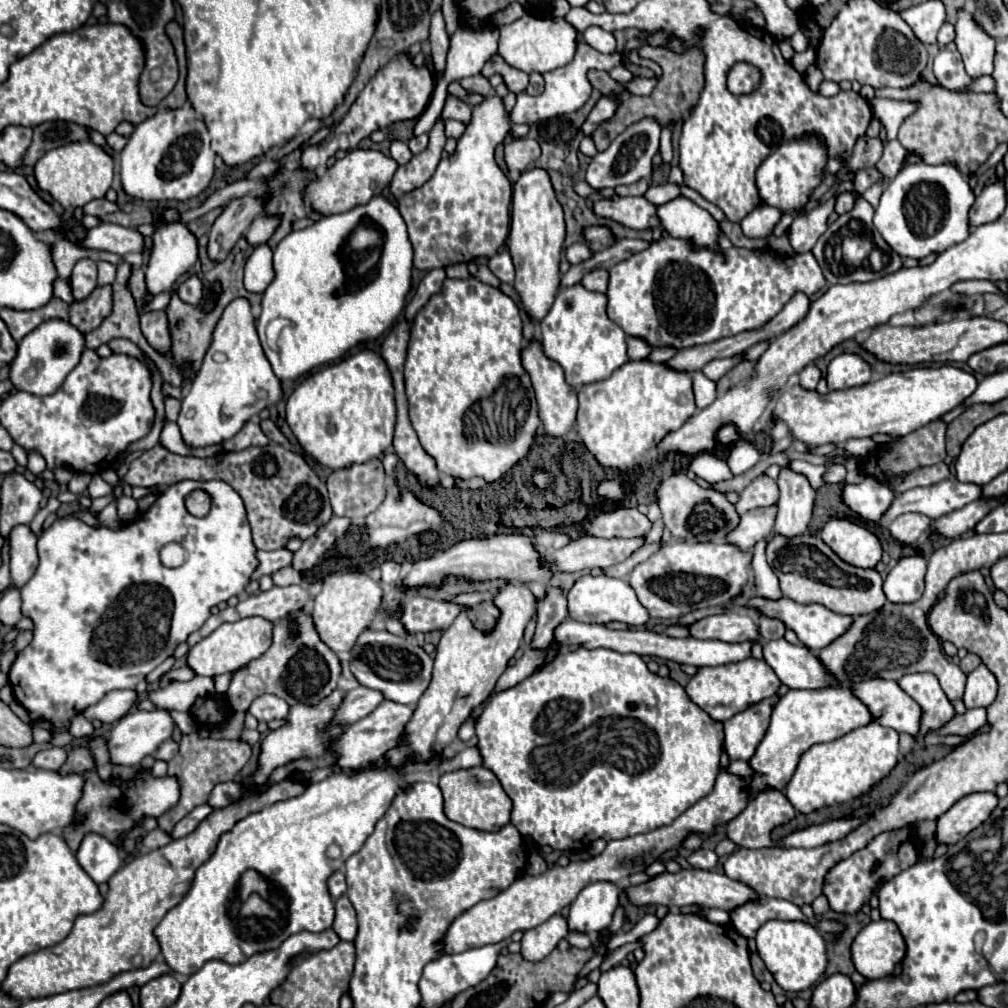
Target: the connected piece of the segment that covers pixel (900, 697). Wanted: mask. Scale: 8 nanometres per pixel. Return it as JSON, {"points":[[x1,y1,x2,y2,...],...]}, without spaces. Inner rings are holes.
{"points":[[872,678,848,686,852,694,868,706,872,718,896,732,918,732,920,706,894,682,884,678]]}

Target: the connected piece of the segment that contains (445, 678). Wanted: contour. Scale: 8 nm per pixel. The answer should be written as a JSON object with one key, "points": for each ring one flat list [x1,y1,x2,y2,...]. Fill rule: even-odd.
{"points":[[504,584,494,590,490,602,500,610,496,626,490,632,478,630,466,610,456,616,446,632,442,632,442,640,436,648,432,682,418,700,410,728,406,728,406,744,402,744,398,752,390,752,392,766,402,764,408,756,430,758,432,754,442,752,456,738,460,724,470,716,470,712,492,694,498,678,508,666,508,660,520,646,524,628,536,614,536,596,526,584]]}

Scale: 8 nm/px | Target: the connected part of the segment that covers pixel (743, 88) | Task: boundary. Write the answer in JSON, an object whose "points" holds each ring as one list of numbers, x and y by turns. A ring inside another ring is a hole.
{"points":[[736,64,730,72,728,72,728,88,732,94,746,94,752,92,758,86,760,80,760,72,756,68,752,68,750,64]]}

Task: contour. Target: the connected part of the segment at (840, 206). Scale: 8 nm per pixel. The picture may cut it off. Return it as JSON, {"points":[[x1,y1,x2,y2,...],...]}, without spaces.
{"points":[[844,192,844,194,840,194,836,198,836,212,838,214,846,214,846,212,850,212,854,208,854,204,856,204,854,194,852,192]]}

